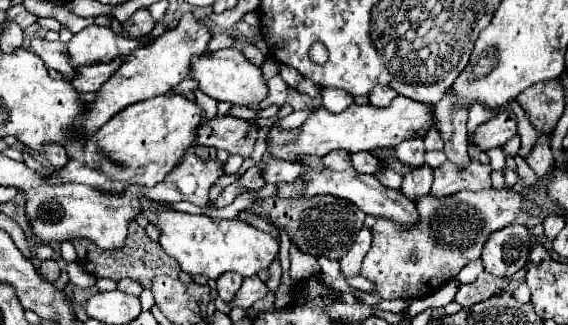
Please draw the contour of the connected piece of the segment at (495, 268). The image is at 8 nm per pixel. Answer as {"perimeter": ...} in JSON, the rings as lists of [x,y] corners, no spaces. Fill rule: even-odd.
{"perimeter":[[[510,225],[496,231],[482,249],[484,269],[496,277],[520,271],[528,261],[530,233],[524,225]]]}

